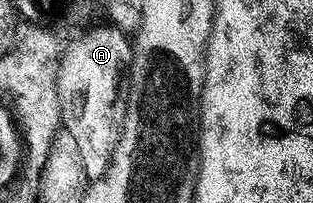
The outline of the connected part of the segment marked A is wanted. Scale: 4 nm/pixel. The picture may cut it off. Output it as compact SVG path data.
M109 23L98 25L62 50L56 77L61 124L74 136L82 152L84 171L91 181L105 176L122 133L128 101L127 76L132 65L132 42L126 32Z

